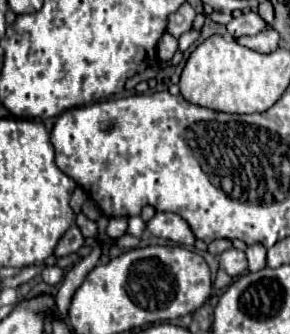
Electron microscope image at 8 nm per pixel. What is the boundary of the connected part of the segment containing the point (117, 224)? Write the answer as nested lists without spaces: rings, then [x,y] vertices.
[[[110,218],[110,224],[108,224],[106,232],[108,232],[108,236],[112,240],[116,240],[118,236],[122,236],[126,232],[126,228],[128,228],[128,220],[126,218]]]

